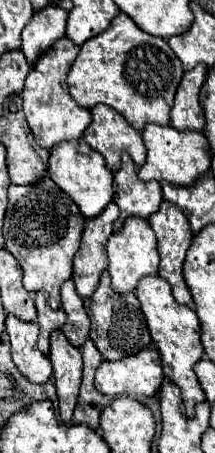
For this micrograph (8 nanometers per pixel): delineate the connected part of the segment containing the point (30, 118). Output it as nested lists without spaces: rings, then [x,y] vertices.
[[[61,38],[55,42],[55,46],[51,46],[41,58],[39,62],[35,62],[29,70],[29,76],[25,80],[25,88],[21,92],[23,96],[23,108],[25,108],[25,116],[27,116],[27,124],[35,136],[35,142],[41,148],[51,150],[53,146],[61,144],[61,142],[69,142],[69,140],[79,140],[85,132],[85,128],[91,122],[91,114],[89,110],[81,108],[69,94],[67,88],[67,74],[75,62],[79,54],[79,48],[67,40]]]

